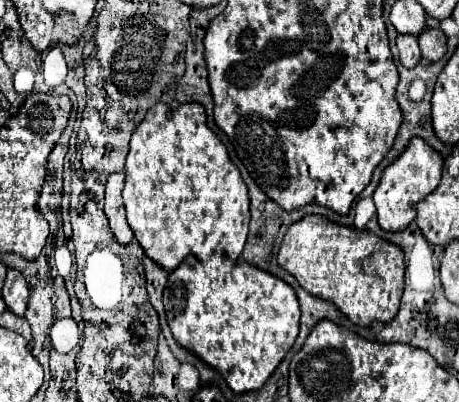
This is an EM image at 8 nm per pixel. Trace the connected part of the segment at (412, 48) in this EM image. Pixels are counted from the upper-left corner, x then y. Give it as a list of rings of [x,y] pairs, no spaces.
[[[411,34],[399,36],[397,38],[397,48],[399,48],[399,54],[401,54],[401,64],[405,68],[415,68],[417,62],[421,60],[421,50],[419,50],[419,44],[417,44],[417,36],[411,36]]]

